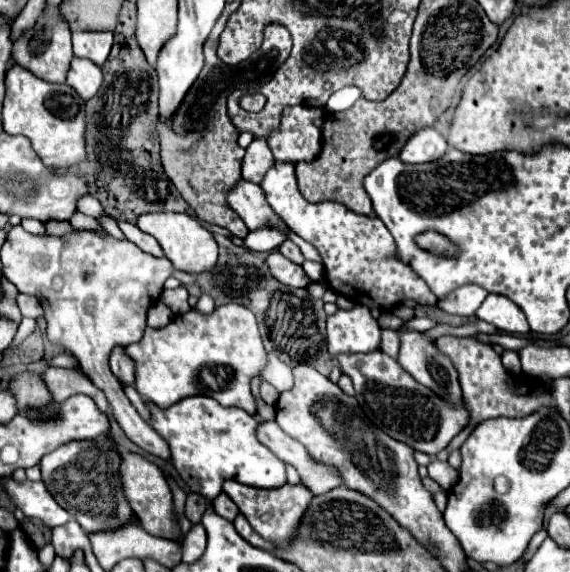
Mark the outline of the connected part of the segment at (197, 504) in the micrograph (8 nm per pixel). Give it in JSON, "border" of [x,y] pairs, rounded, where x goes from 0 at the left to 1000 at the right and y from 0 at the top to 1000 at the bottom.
{"border":[[[332,862],[328,865],[328,879],[325,879],[325,904],[335,911],[335,914],[349,914],[356,897],[360,897],[360,872],[346,862]]]}

